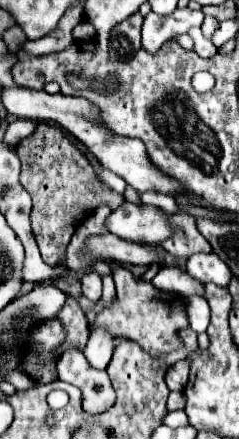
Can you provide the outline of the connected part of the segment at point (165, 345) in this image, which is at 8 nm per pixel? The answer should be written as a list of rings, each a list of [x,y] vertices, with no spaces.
[[[113,264],[113,280],[117,286],[117,300],[95,318],[91,324],[91,330],[103,328],[105,332],[111,334],[111,338],[131,338],[137,340],[143,350],[149,354],[163,354],[171,352],[179,346],[179,336],[177,332],[181,328],[187,328],[187,316],[183,310],[183,302],[179,294],[167,294],[157,288],[153,288],[149,282],[143,282],[142,278],[136,278],[131,270],[123,268],[121,264]]]

